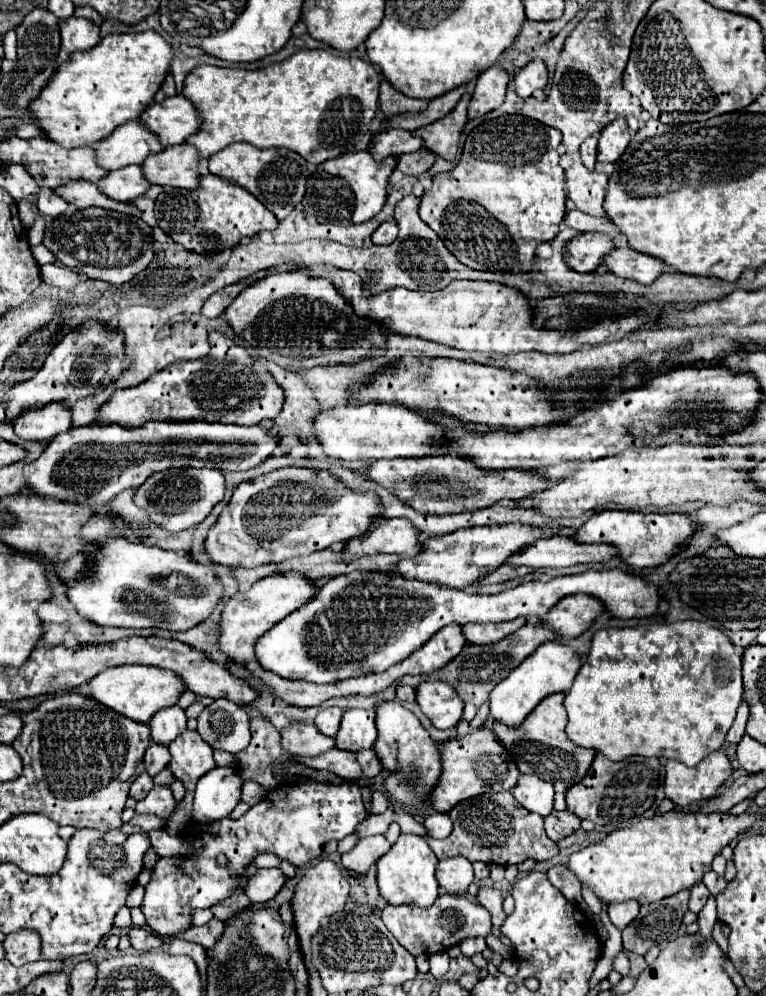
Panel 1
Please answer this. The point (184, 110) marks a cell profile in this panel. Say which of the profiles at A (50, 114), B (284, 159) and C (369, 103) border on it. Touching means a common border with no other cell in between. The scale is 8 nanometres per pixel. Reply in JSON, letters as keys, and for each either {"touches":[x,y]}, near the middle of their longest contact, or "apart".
{"A":{"touches":[145,109]},"B":"apart","C":{"touches":[197,110]}}

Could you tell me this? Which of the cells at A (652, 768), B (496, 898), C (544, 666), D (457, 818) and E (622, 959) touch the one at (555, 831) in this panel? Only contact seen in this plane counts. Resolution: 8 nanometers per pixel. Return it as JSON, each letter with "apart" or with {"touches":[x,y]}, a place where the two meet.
{"A":{"touches":[573,813]},"B":"apart","C":"apart","D":{"touches":[546,832]},"E":"apart"}

